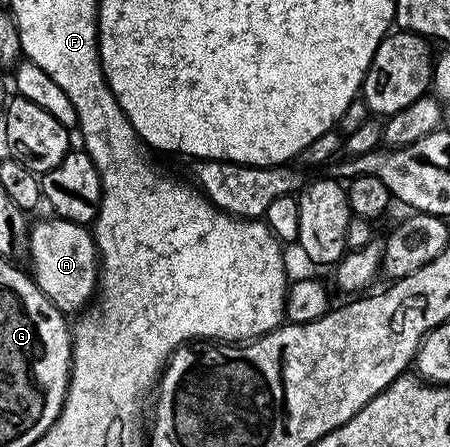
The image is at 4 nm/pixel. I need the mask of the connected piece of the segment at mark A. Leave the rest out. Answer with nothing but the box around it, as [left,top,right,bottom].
[26,218,99,314]

